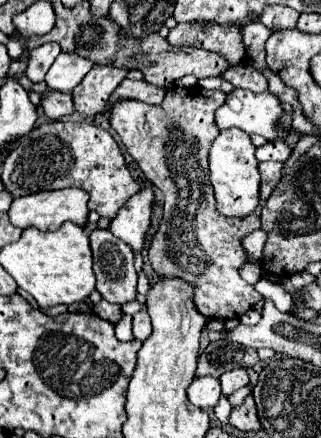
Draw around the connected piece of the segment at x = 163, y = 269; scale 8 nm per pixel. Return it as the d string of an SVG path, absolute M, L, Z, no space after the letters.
M194 86L194 88L180 88L180 94L176 94L176 88L170 88L160 106L150 106L138 100L122 100L114 104L110 112L110 126L116 130L122 150L136 160L146 180L150 180L164 194L164 214L148 248L148 260L154 272L160 278L174 276L192 284L194 304L202 312L202 316L220 318L220 320L240 318L258 300L262 300L262 296L254 290L254 286L250 286L240 278L240 268L248 262L242 238L260 228L260 218L258 216L224 218L216 210L214 190L208 180L208 150L212 140L220 134L214 122L214 112L224 104L224 100L226 94L220 90L204 90L200 86Z

